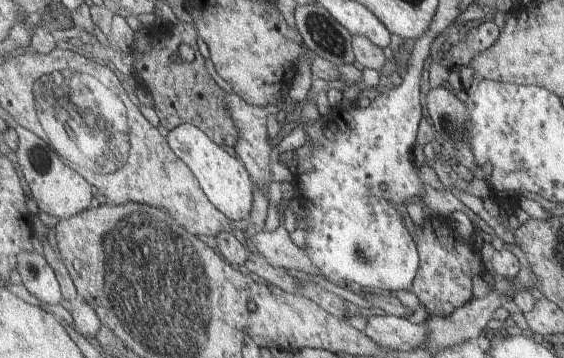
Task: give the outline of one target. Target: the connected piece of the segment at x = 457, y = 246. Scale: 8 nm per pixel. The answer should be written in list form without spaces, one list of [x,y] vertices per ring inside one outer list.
[[[426,212],[420,225],[415,224],[417,246],[421,255],[420,274],[411,292],[416,294],[420,305],[425,306],[430,318],[449,318],[459,308],[473,302],[477,294],[487,294],[487,272],[481,249],[473,244],[471,238],[463,239],[457,230],[451,213],[448,215]]]

